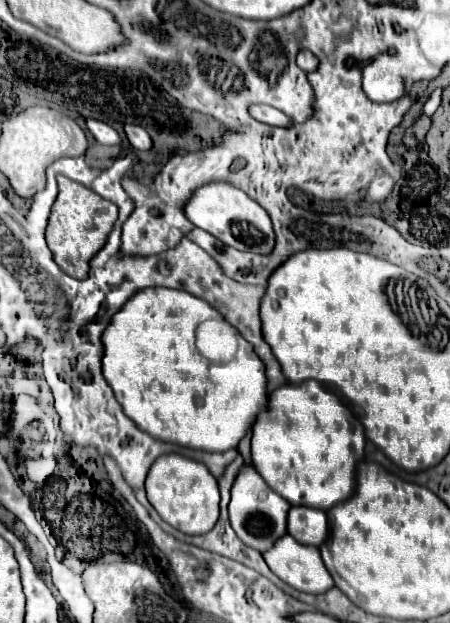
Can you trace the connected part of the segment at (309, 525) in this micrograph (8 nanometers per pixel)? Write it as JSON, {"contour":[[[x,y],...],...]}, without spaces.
{"contour":[[[290,507],[288,511],[288,535],[304,545],[316,545],[328,537],[328,519],[322,509],[314,507]]]}

